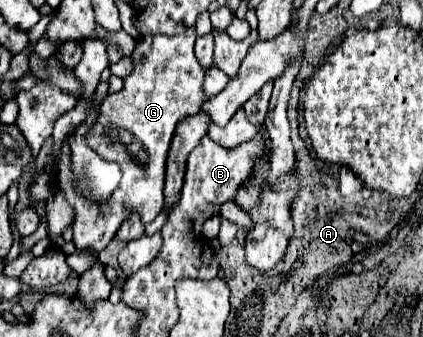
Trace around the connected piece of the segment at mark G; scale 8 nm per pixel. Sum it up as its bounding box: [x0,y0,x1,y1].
[57,28,205,252]

